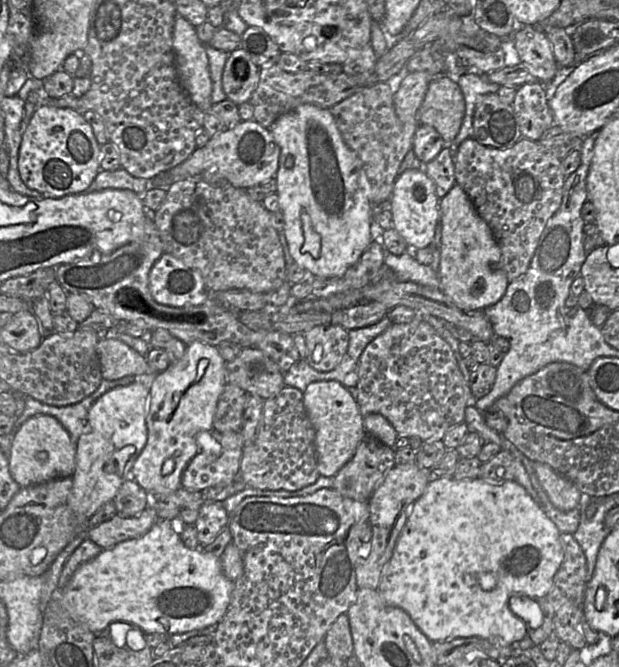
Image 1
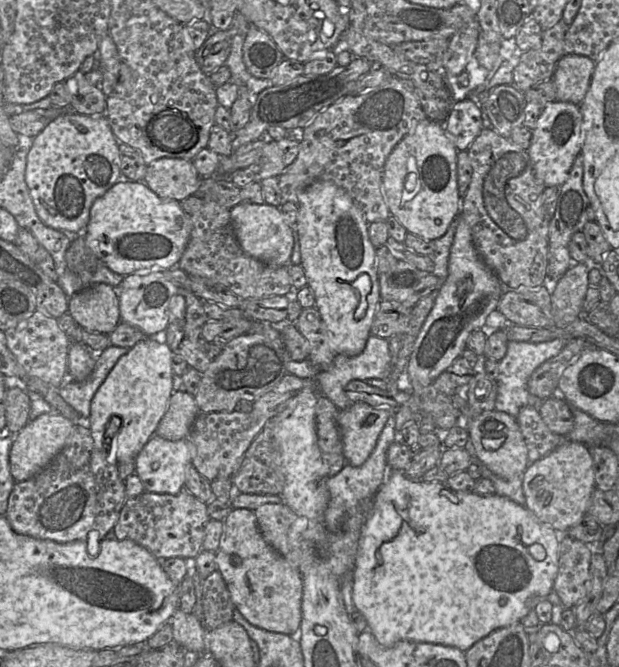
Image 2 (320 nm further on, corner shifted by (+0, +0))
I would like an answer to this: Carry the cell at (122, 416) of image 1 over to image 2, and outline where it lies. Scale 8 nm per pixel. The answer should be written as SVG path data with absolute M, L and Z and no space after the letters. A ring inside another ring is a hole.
M165 331L138 342L119 358L91 401L89 429L97 449L103 450L102 443L105 443L106 427L110 420L113 417L121 420L110 452L117 464L135 461L166 413L173 392L172 353L165 343Z

